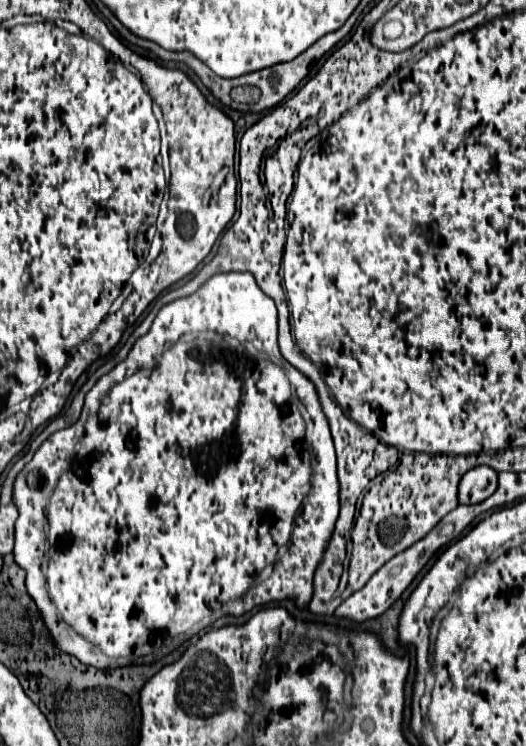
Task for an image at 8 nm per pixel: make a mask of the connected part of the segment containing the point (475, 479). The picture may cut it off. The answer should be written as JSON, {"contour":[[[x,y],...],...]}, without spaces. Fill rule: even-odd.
{"contour":[[[481,465],[467,475],[463,475],[459,483],[459,503],[481,503],[483,499],[491,497],[497,489],[497,471],[493,467]]]}

